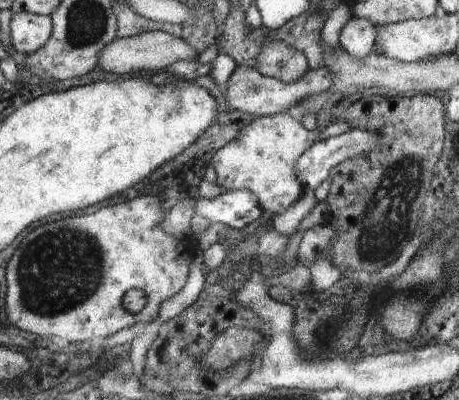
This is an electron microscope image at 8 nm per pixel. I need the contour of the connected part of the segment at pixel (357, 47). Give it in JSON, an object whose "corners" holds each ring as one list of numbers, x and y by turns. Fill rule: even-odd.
{"corners":[[352,17,348,19,338,34,339,45,354,59,364,59,374,50,375,27,364,21]]}

